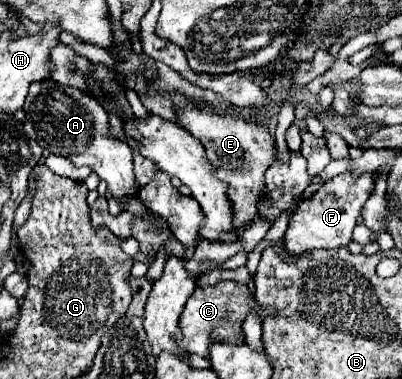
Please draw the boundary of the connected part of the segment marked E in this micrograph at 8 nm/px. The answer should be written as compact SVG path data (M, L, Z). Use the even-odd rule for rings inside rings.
M174 94L174 106L180 108L180 122L194 138L198 138L204 146L206 160L210 160L216 168L216 174L222 182L228 184L226 196L234 210L234 228L248 226L258 214L258 202L264 196L264 174L276 160L276 142L264 126L258 126L252 120L242 120L236 116L220 116L214 112L202 112L198 102L184 98L182 94Z

